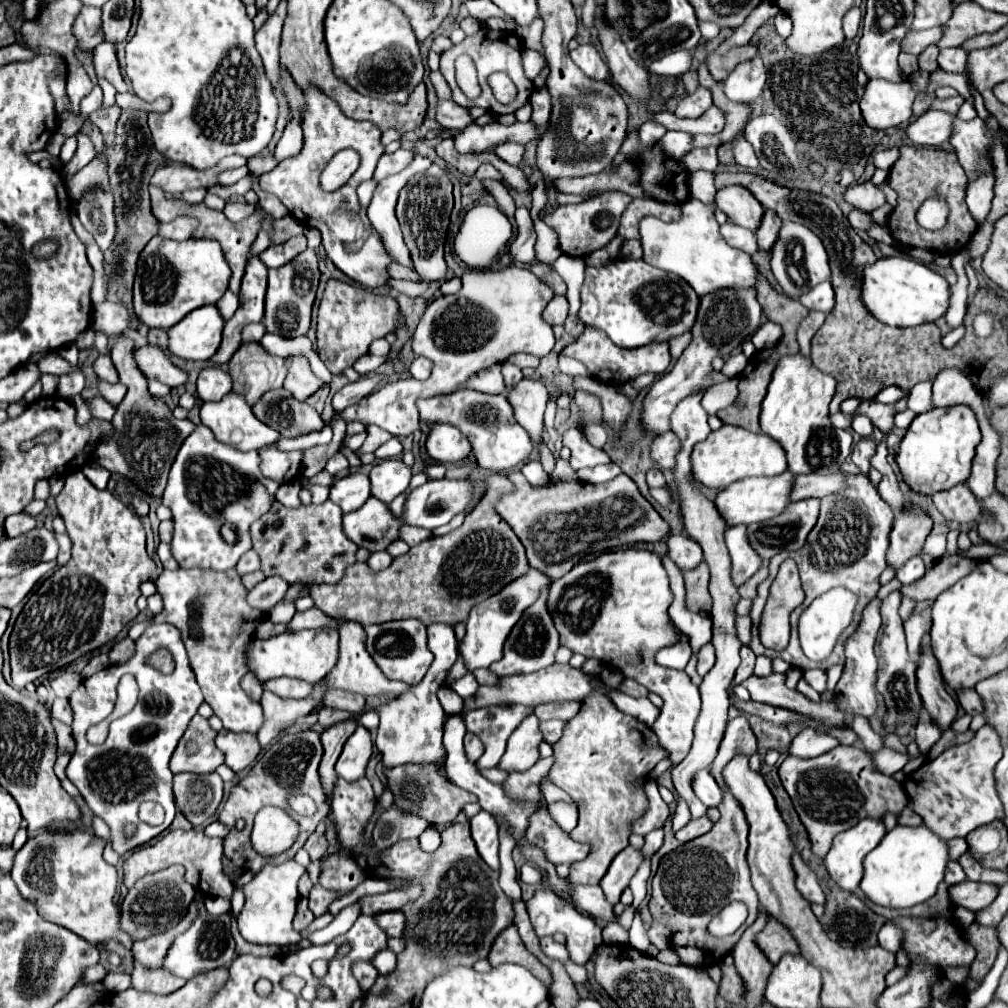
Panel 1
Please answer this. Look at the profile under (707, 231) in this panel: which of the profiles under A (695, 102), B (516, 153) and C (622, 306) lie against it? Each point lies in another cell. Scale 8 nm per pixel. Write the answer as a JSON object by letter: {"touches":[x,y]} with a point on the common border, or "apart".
{"A":"apart","B":"apart","C":{"touches":[674,274]}}

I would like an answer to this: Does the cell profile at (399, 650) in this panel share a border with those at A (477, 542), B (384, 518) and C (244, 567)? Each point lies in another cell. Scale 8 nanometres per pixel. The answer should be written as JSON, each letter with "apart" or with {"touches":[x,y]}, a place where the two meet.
{"A":{"touches":[398,619]},"B":"apart","C":"apart"}

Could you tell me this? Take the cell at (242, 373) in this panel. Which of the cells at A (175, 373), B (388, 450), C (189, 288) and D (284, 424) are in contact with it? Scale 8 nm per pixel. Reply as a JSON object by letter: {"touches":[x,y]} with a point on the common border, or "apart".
{"A":"apart","B":"apart","C":"apart","D":{"touches":[265,392]}}

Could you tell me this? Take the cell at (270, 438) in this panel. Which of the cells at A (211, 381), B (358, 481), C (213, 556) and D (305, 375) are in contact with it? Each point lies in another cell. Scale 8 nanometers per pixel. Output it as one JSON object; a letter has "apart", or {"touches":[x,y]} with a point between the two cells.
{"A":{"touches":[217,400]},"B":"apart","C":{"touches":[224,443]},"D":"apart"}

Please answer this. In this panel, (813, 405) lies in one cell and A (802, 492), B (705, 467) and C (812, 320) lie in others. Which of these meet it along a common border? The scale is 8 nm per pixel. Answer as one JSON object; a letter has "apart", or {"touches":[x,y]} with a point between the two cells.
{"A":{"touches":[817,473]},"B":{"touches":[778,444]},"C":{"touches":[803,355]}}

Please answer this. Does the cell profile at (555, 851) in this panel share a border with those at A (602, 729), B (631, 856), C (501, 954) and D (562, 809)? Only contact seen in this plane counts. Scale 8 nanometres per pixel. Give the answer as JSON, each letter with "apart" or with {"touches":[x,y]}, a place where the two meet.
{"A":{"touches":[580,842]},"B":"apart","C":"apart","D":{"touches":[554,820]}}

